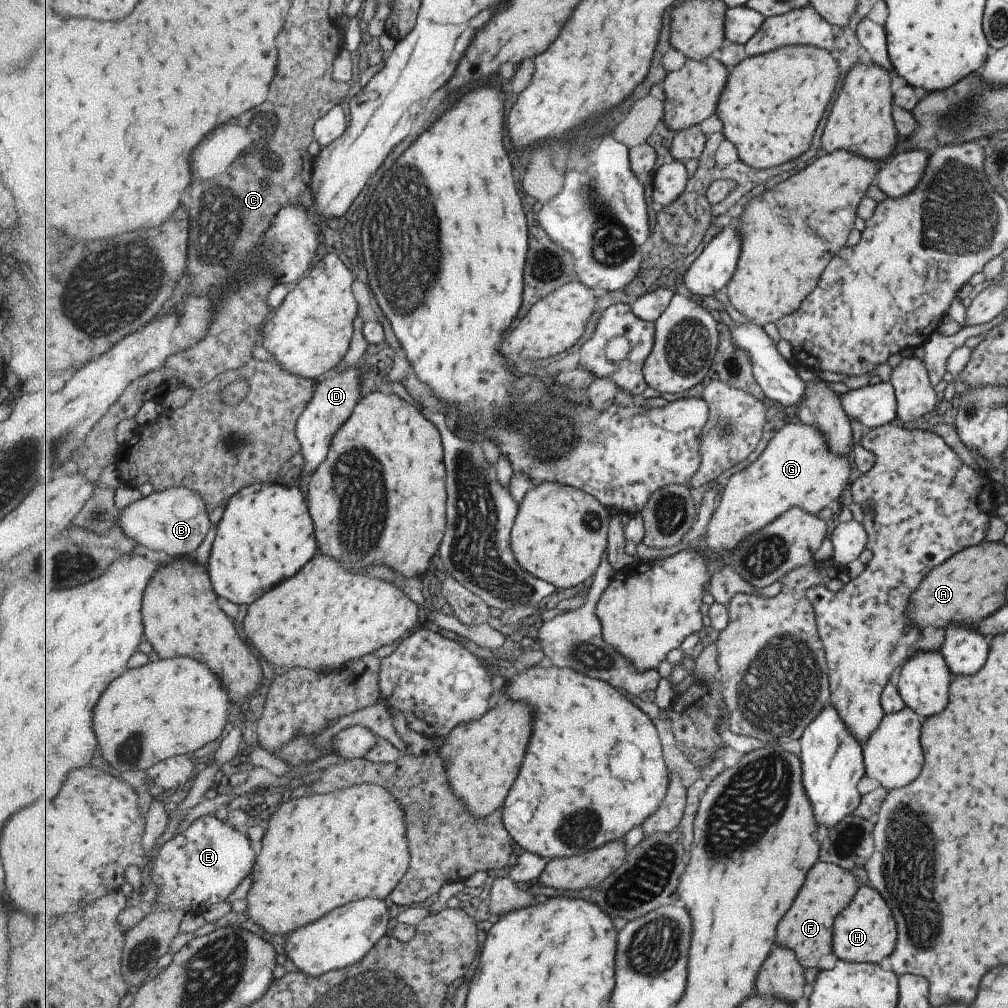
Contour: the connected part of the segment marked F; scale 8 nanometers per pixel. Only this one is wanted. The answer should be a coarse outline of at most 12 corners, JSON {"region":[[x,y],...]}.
{"region":[[814,864],[779,924],[779,946],[803,968],[831,952],[832,924],[851,902],[847,869]]}

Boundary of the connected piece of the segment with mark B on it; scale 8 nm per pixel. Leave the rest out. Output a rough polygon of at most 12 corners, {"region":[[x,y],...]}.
{"region":[[169,487],[129,504],[123,532],[194,557],[211,530],[205,500]]}

